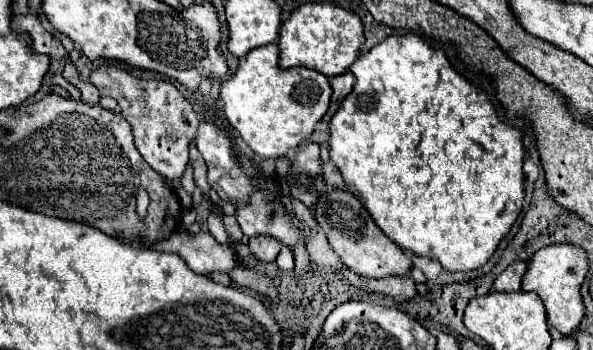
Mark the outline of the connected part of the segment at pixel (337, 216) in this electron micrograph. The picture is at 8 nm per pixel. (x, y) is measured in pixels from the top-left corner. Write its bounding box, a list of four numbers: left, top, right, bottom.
[316,190,412,278]

